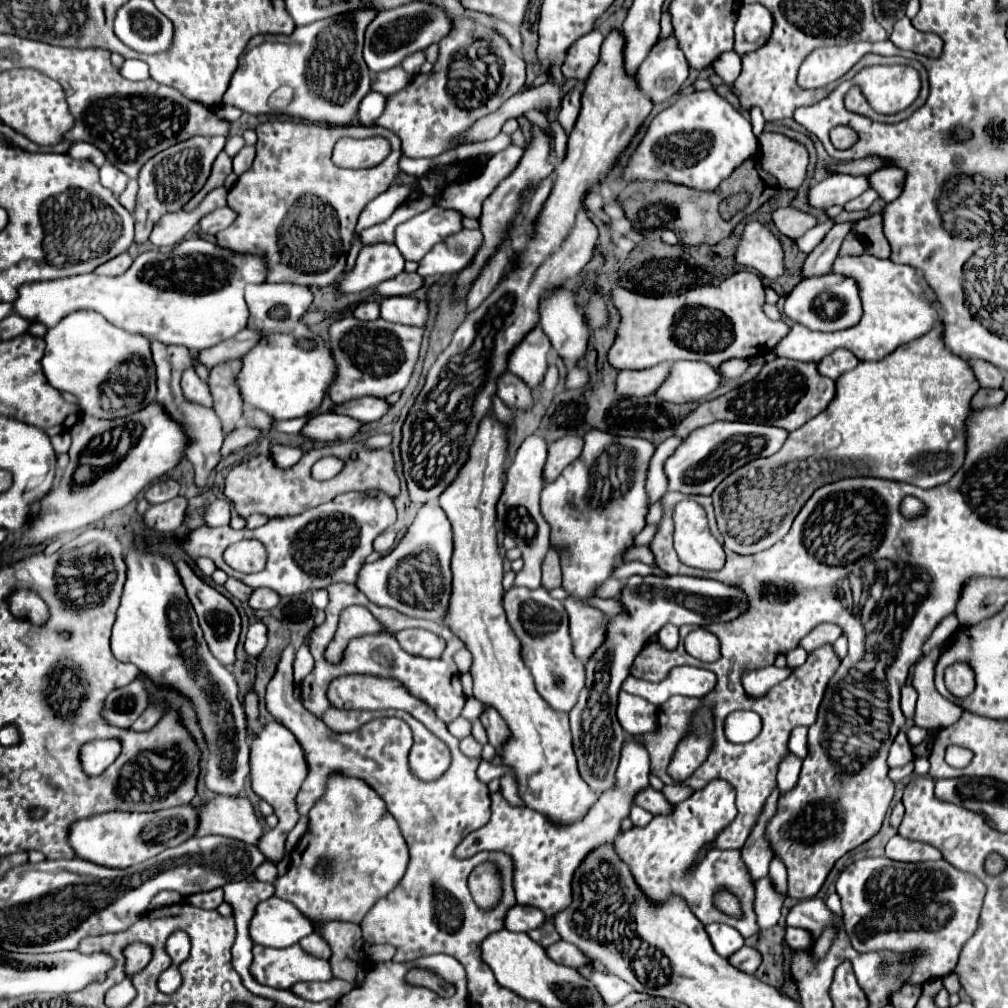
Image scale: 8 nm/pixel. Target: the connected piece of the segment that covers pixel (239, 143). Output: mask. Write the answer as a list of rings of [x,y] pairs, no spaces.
[[[230,136],[228,142],[226,142],[224,152],[226,152],[228,156],[236,156],[236,154],[242,150],[242,146],[244,146],[244,138],[242,138],[242,136]]]

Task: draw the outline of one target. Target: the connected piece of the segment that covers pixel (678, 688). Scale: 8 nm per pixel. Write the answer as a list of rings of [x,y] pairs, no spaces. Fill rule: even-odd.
[[[680,666],[680,668],[674,668],[670,676],[660,684],[650,684],[646,680],[638,680],[630,676],[623,682],[621,689],[646,698],[654,706],[662,706],[662,702],[666,702],[666,698],[674,694],[706,696],[708,692],[714,690],[714,686],[716,686],[716,676],[710,670]]]

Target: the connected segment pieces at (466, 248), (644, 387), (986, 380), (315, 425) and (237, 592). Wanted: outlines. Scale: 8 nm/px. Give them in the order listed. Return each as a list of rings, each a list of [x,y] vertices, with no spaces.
[[[460,230],[458,234],[446,238],[446,242],[434,246],[426,254],[426,258],[422,258],[416,272],[420,276],[458,274],[472,262],[480,244],[482,244],[480,230]]]
[[[658,364],[648,370],[620,370],[616,376],[616,392],[620,396],[648,396],[662,384],[672,364]]]
[[[966,358],[970,368],[974,370],[974,376],[978,378],[980,386],[990,386],[990,388],[1000,388],[1002,386],[1002,374],[996,366],[992,366],[986,360],[978,360],[978,358]]]
[[[328,412],[308,418],[308,422],[302,428],[302,434],[318,442],[342,442],[352,438],[360,426],[362,422],[354,422],[352,418]]]
[[[228,578],[228,582],[224,584],[224,588],[226,588],[234,598],[238,598],[240,602],[246,602],[246,600],[250,598],[250,594],[252,594],[244,584],[240,584],[240,582],[234,580],[234,578]]]

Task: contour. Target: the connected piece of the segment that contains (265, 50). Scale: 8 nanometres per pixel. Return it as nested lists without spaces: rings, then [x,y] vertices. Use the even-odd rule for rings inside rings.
[[[360,10],[358,14],[340,14],[296,27],[288,36],[253,37],[239,58],[238,70],[224,94],[224,104],[236,106],[248,114],[270,114],[268,98],[280,86],[288,86],[292,88],[292,100],[284,108],[284,114],[314,124],[348,124],[358,112],[358,102],[370,92],[370,70],[362,58],[362,38],[374,14],[374,10]]]

